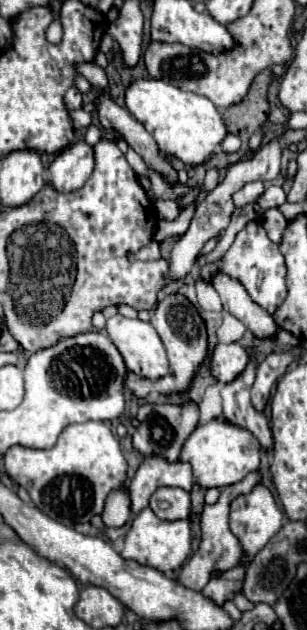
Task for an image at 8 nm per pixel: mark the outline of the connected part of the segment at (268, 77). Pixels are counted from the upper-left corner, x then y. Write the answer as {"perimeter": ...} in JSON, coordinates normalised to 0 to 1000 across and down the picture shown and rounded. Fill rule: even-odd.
{"perimeter":[[[879,110],[847,113],[808,141],[808,151],[782,163],[717,176],[730,183],[730,195],[736,195],[743,208],[775,214],[795,227],[782,249],[801,240],[801,227],[808,227],[814,214],[834,211],[853,202],[853,195],[873,189],[879,170],[873,170],[866,148],[873,148],[879,129],[886,129],[886,113]]]}

